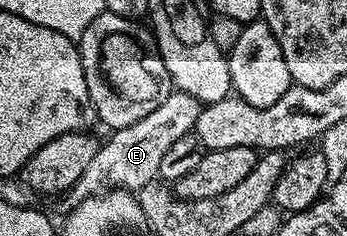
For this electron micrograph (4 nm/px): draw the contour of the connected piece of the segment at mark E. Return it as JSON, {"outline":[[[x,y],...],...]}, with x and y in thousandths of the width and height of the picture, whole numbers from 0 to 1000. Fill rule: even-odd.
{"outline":[[[501,381],[470,415],[461,458],[427,475],[415,508],[392,508],[392,525],[369,525],[369,542],[326,555],[308,602],[297,597],[282,623],[277,661],[265,661],[265,695],[242,712],[242,746],[219,763],[205,805],[193,805],[184,852],[213,881],[233,877],[245,839],[291,826],[308,797],[349,797],[395,814],[415,780],[447,767],[461,729],[461,691],[484,627],[519,593],[519,576],[556,555],[565,508],[588,458],[585,436],[568,432],[527,381]]]}

